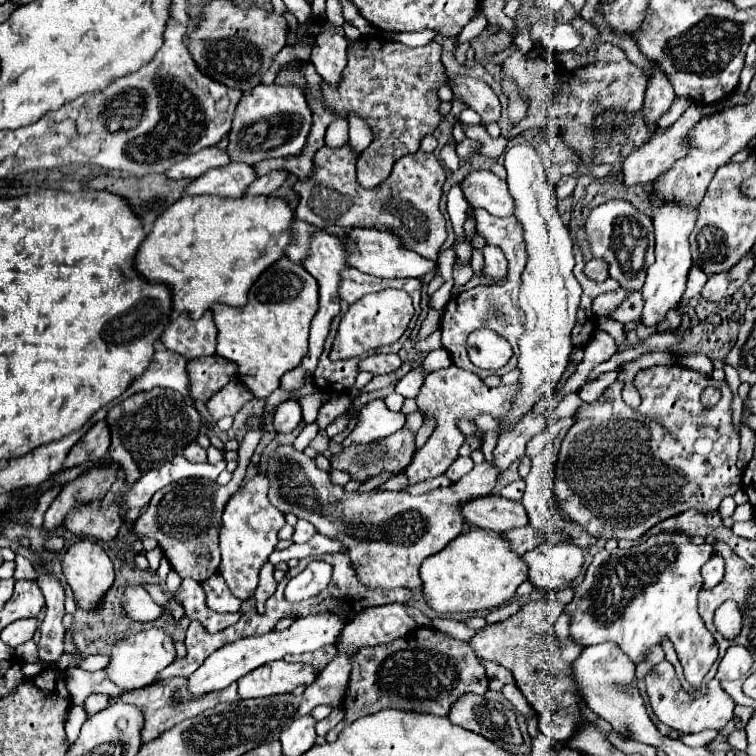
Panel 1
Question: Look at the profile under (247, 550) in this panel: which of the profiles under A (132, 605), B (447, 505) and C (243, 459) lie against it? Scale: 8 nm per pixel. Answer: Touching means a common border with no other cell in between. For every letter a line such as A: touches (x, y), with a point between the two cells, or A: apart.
A: apart
B: touches (269, 498)
C: touches (218, 543)

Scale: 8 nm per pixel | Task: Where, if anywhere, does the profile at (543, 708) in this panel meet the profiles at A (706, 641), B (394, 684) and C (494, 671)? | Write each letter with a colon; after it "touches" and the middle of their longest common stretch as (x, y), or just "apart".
A: touches (576, 641)
B: touches (473, 652)
C: touches (503, 667)

